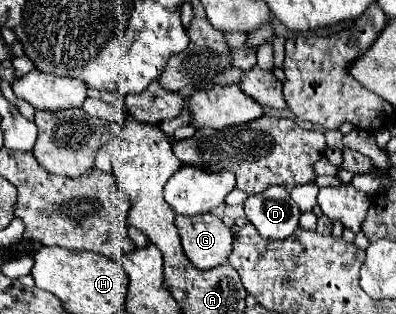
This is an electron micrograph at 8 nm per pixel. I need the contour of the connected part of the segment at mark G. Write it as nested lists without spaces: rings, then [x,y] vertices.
[[[208,213],[198,219],[186,219],[176,215],[174,219],[186,257],[196,269],[212,269],[228,263],[232,247],[232,231],[220,217]]]

